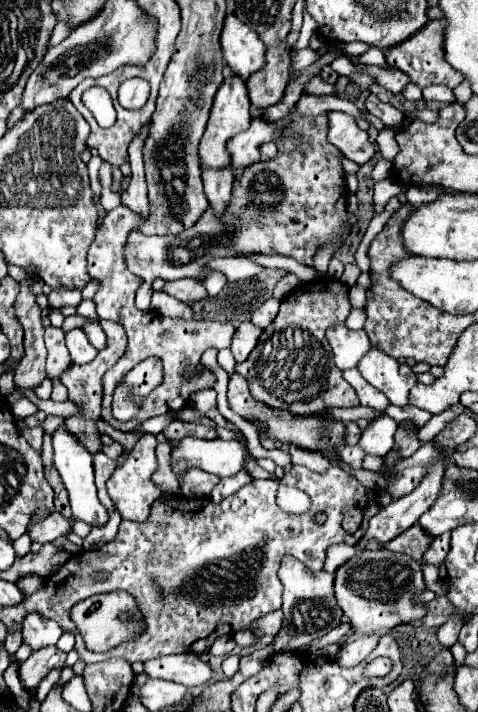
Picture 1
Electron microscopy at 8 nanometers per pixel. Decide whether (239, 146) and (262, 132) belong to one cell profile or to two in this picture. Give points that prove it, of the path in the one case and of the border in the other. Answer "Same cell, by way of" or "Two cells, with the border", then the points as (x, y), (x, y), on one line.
Same cell, by way of (249, 135)

